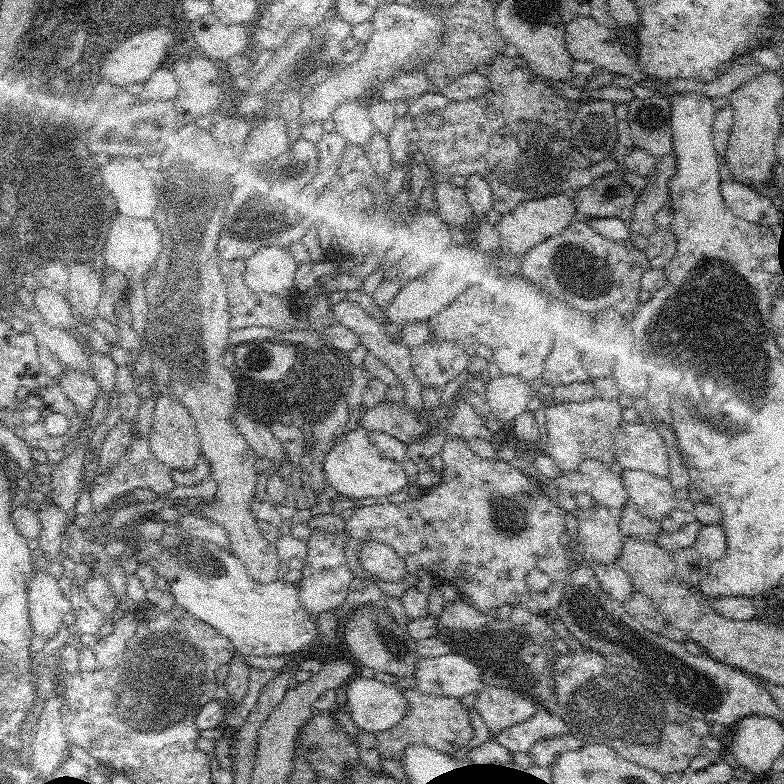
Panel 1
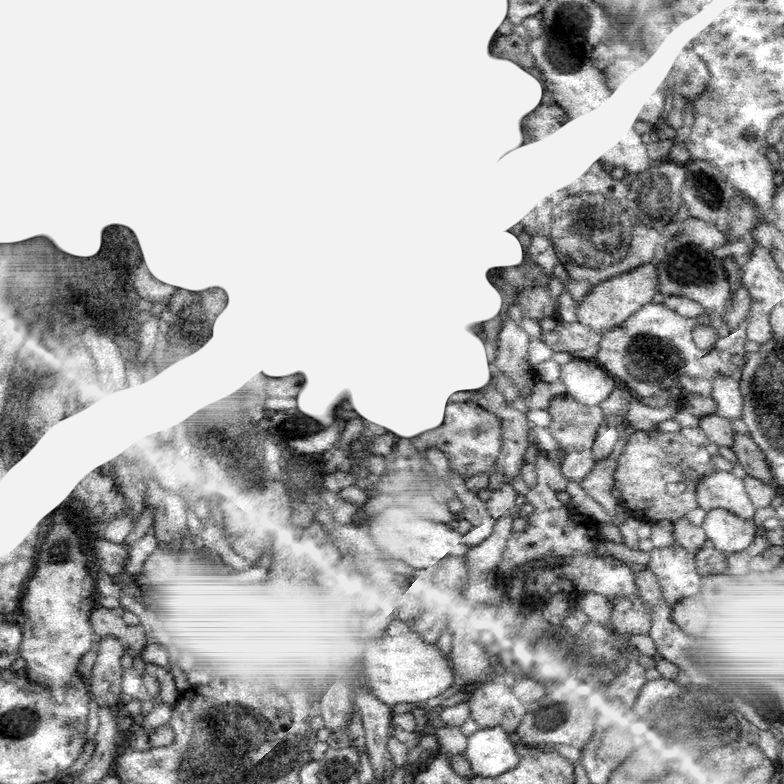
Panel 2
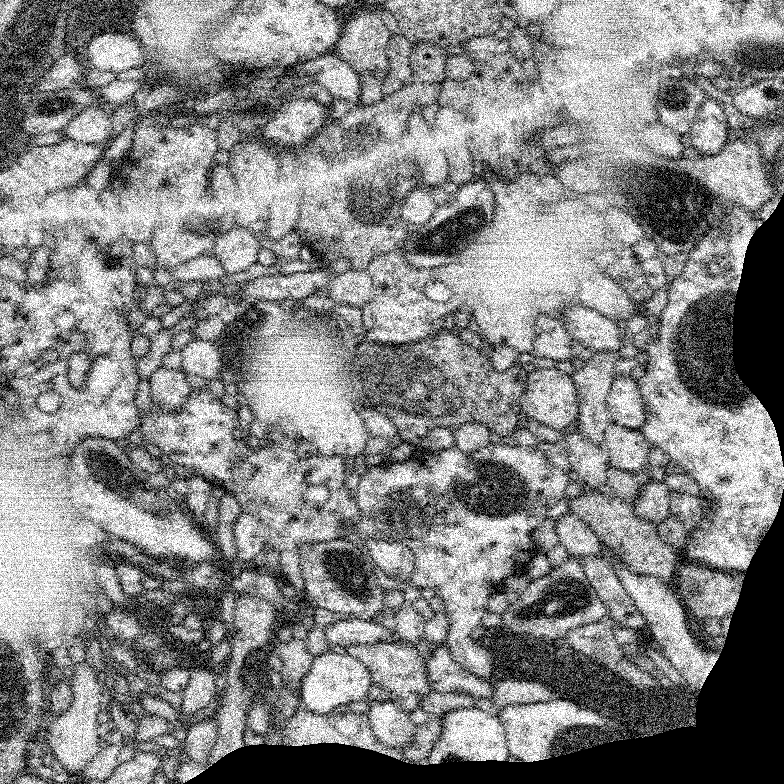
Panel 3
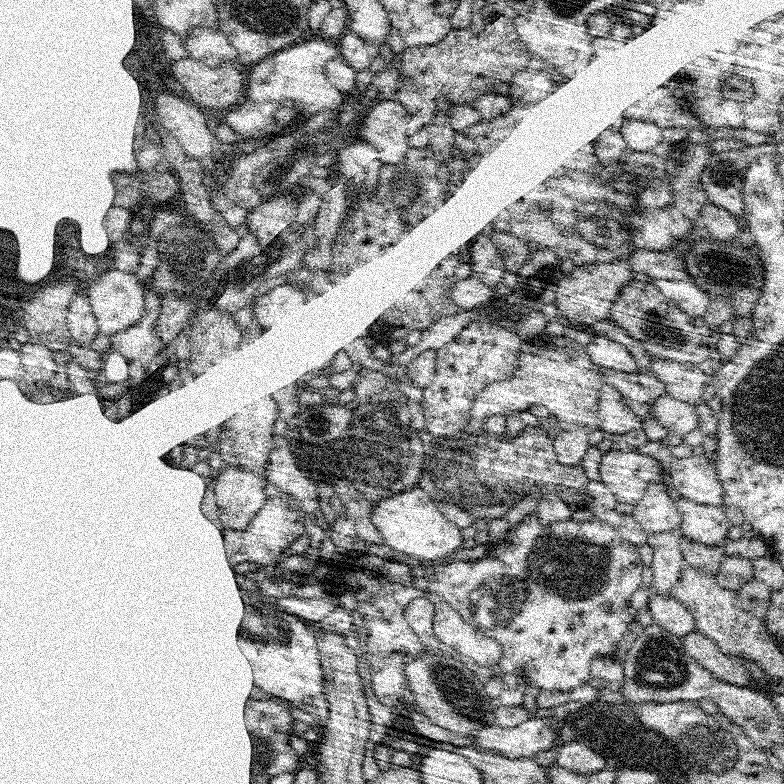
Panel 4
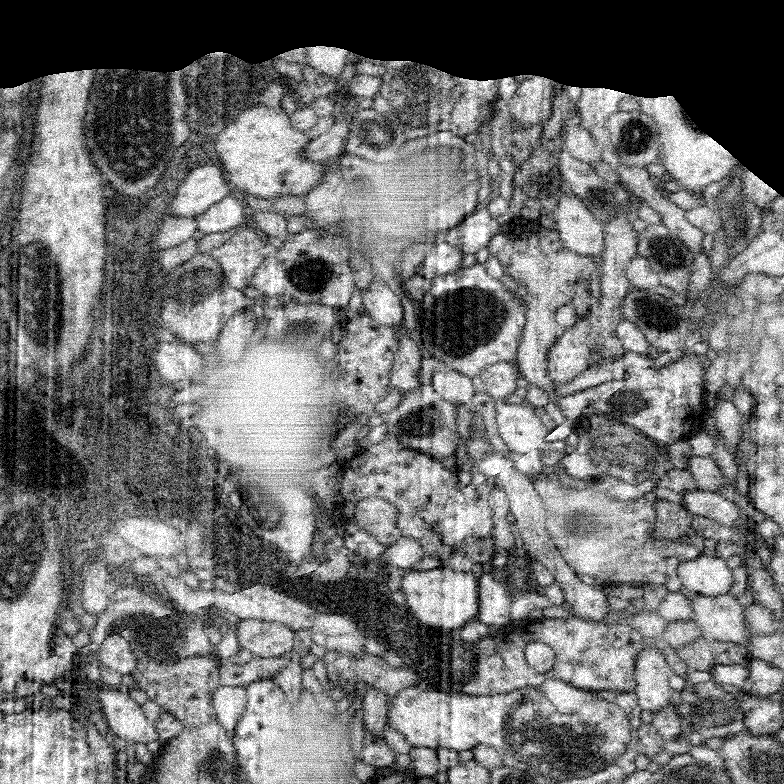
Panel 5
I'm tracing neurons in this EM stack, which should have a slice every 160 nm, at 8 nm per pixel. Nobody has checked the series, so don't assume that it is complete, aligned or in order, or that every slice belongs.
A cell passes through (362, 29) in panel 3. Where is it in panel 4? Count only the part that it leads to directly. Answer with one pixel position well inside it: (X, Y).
(385, 126)

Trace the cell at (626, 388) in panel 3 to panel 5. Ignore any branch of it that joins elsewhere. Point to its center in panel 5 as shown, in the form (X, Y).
(707, 576)

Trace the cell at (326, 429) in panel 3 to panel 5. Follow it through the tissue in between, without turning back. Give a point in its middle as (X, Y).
(441, 599)

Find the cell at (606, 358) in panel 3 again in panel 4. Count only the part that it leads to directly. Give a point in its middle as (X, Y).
(657, 512)

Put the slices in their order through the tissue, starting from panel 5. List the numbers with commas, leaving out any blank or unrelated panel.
5, 2, 1, 4, 3

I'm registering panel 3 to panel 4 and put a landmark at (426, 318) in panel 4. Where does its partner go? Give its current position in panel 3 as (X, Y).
(372, 234)

